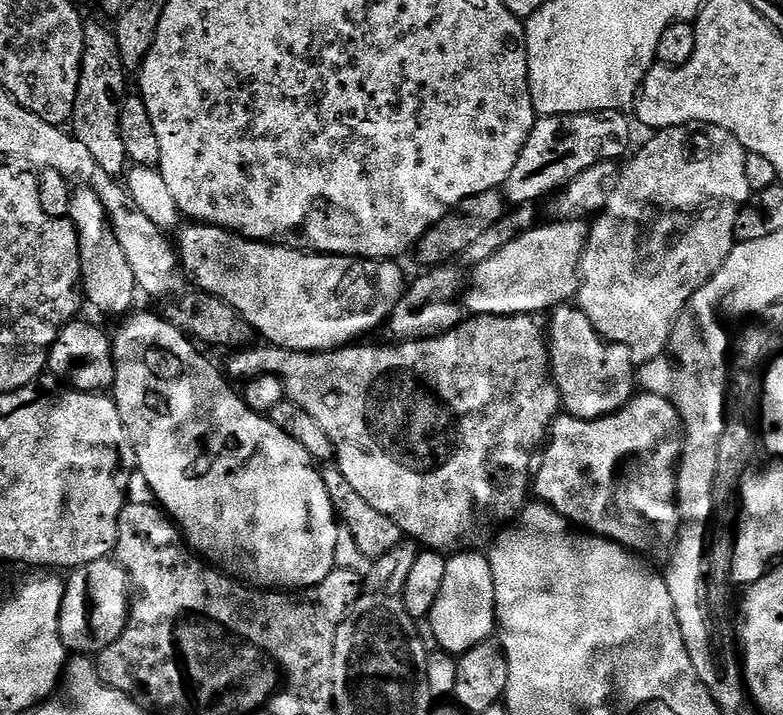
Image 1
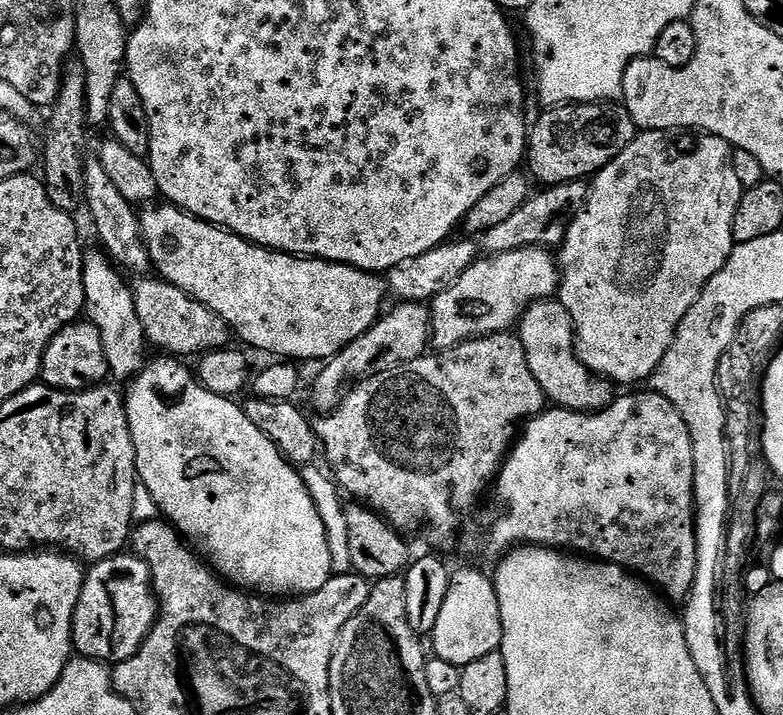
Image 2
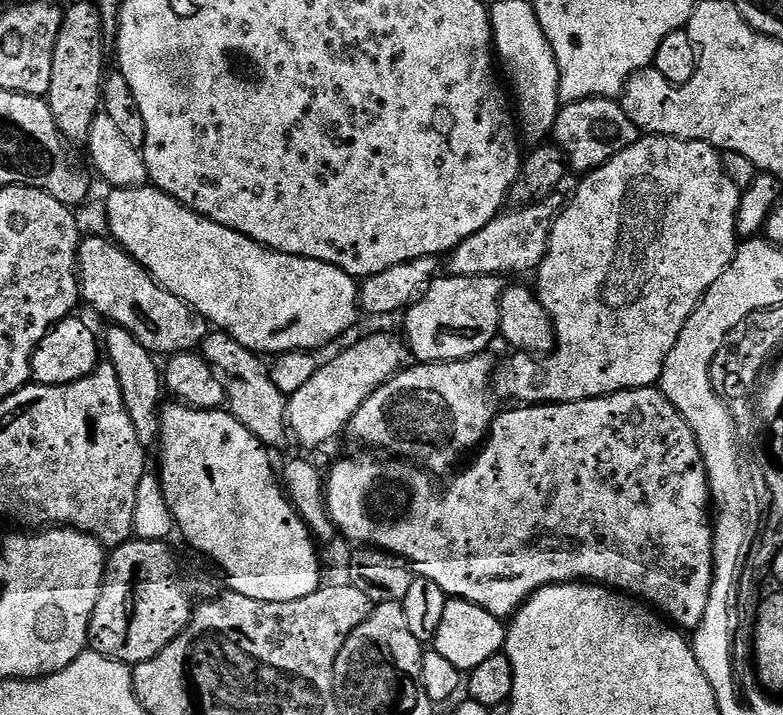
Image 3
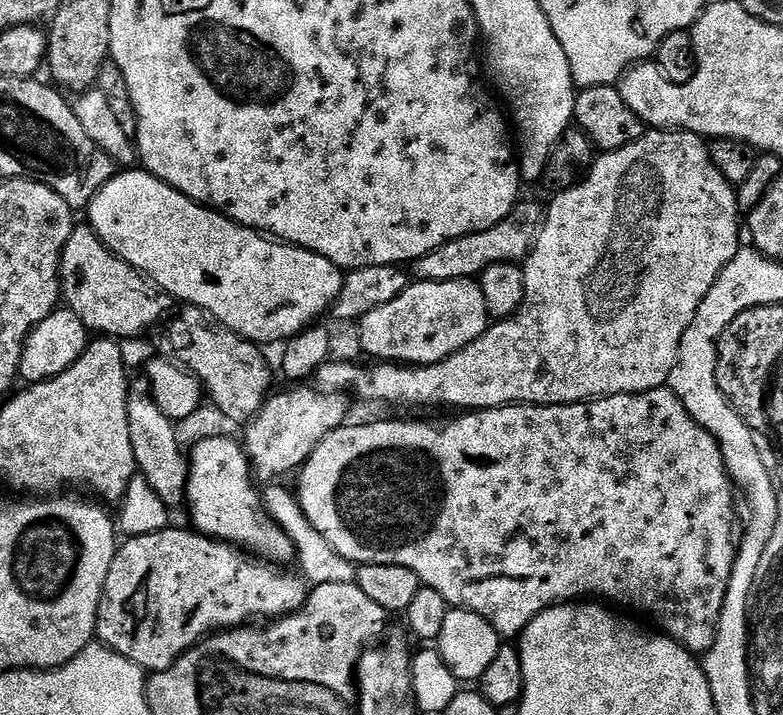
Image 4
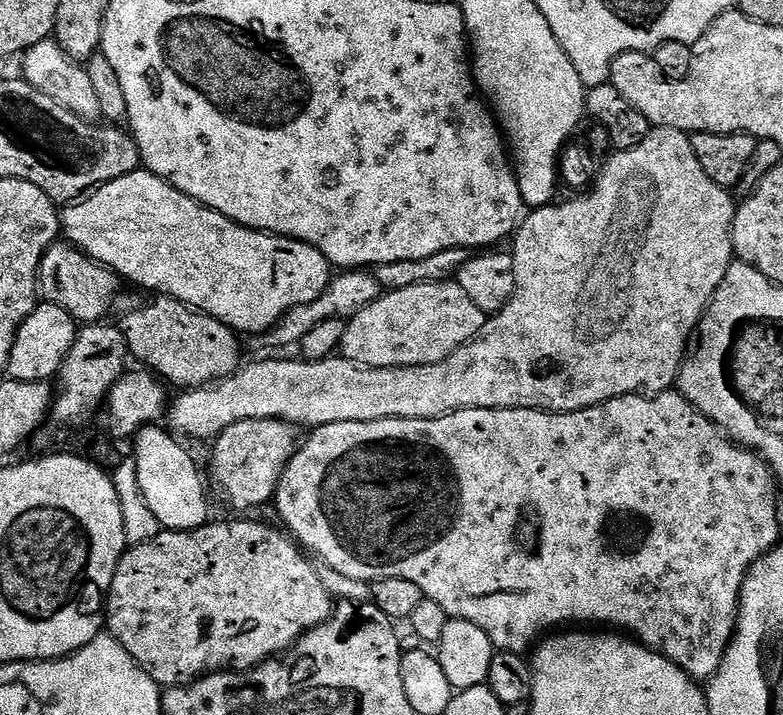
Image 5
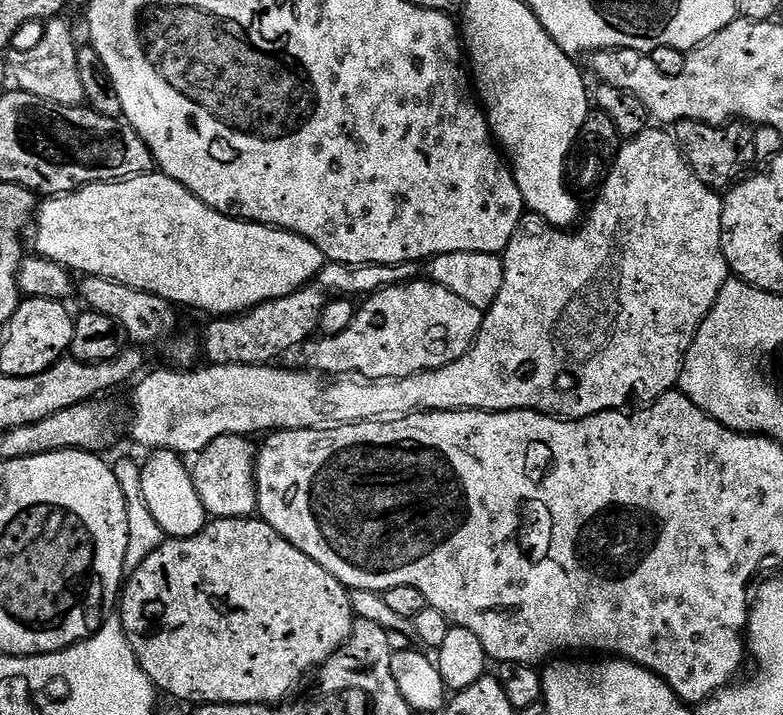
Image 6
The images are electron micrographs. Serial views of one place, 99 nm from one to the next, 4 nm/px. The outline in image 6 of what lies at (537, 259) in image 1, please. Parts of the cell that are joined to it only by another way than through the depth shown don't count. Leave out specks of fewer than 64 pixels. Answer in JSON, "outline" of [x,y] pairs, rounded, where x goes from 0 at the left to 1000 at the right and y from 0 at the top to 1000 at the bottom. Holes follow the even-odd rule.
{"outline":[[[533,389],[525,396],[490,403],[479,413],[471,413],[455,432],[452,450],[437,462],[437,467],[427,467],[393,478],[387,483],[388,503],[395,516],[424,529],[434,529],[441,523],[453,523],[471,531],[512,531],[527,526],[530,520],[559,517],[571,509],[579,509],[603,487],[613,457],[618,449],[618,436],[600,428],[580,406],[570,406],[570,400],[552,396],[547,389]]]}

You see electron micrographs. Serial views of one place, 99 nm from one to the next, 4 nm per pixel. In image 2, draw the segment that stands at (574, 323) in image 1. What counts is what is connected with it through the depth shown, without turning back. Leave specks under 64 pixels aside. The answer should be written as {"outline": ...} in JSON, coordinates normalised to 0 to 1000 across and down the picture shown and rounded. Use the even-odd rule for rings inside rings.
{"outline":[[[714,418],[685,420],[674,427],[662,449],[662,469],[672,490],[677,523],[682,523],[696,555],[709,569],[727,571],[731,576],[764,576],[782,564],[783,533],[756,520],[738,501],[736,457],[731,453],[723,428],[718,428]]]}

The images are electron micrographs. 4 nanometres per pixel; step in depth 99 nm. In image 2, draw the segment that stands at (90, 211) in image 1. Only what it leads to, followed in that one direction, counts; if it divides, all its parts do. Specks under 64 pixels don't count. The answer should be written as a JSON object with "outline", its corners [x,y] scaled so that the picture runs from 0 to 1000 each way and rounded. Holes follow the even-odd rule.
{"outline":[[[109,351],[107,355],[107,436],[111,452],[130,467],[135,506],[144,527],[167,533],[186,508],[184,457],[176,445],[174,417],[166,397],[153,387],[155,376],[132,351]]]}

